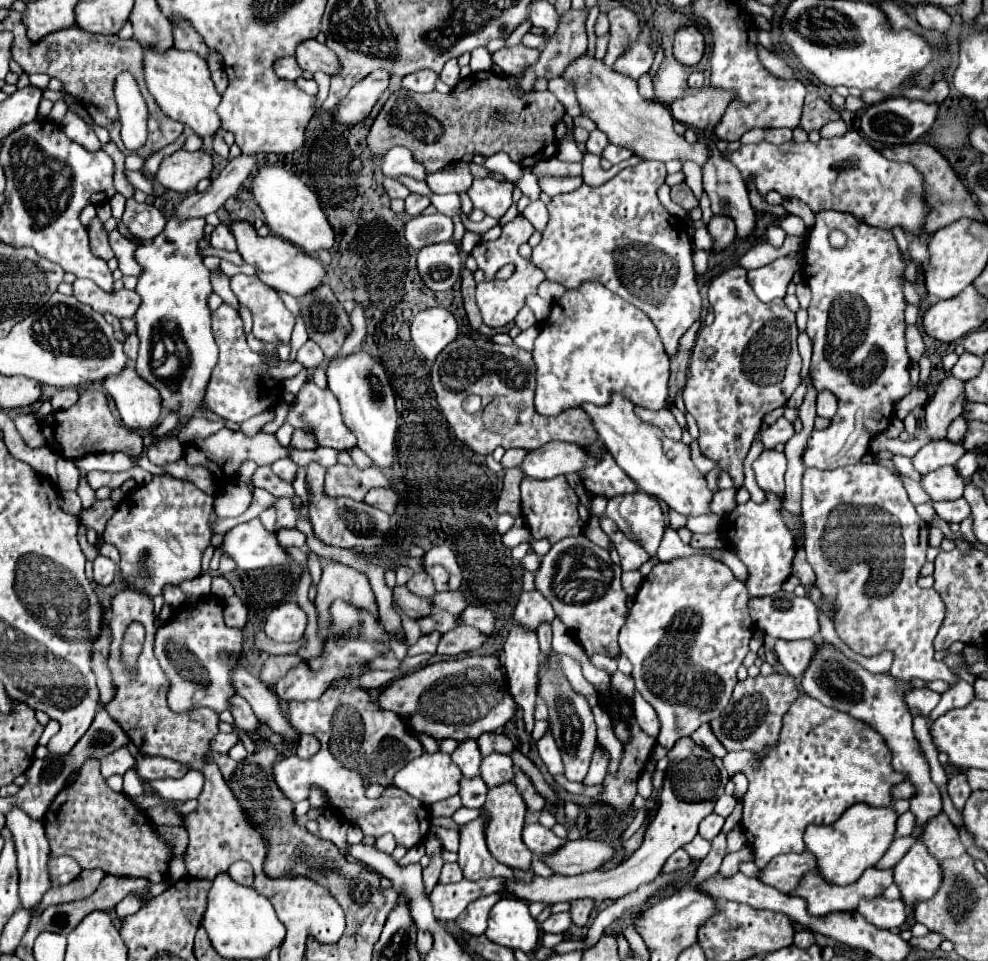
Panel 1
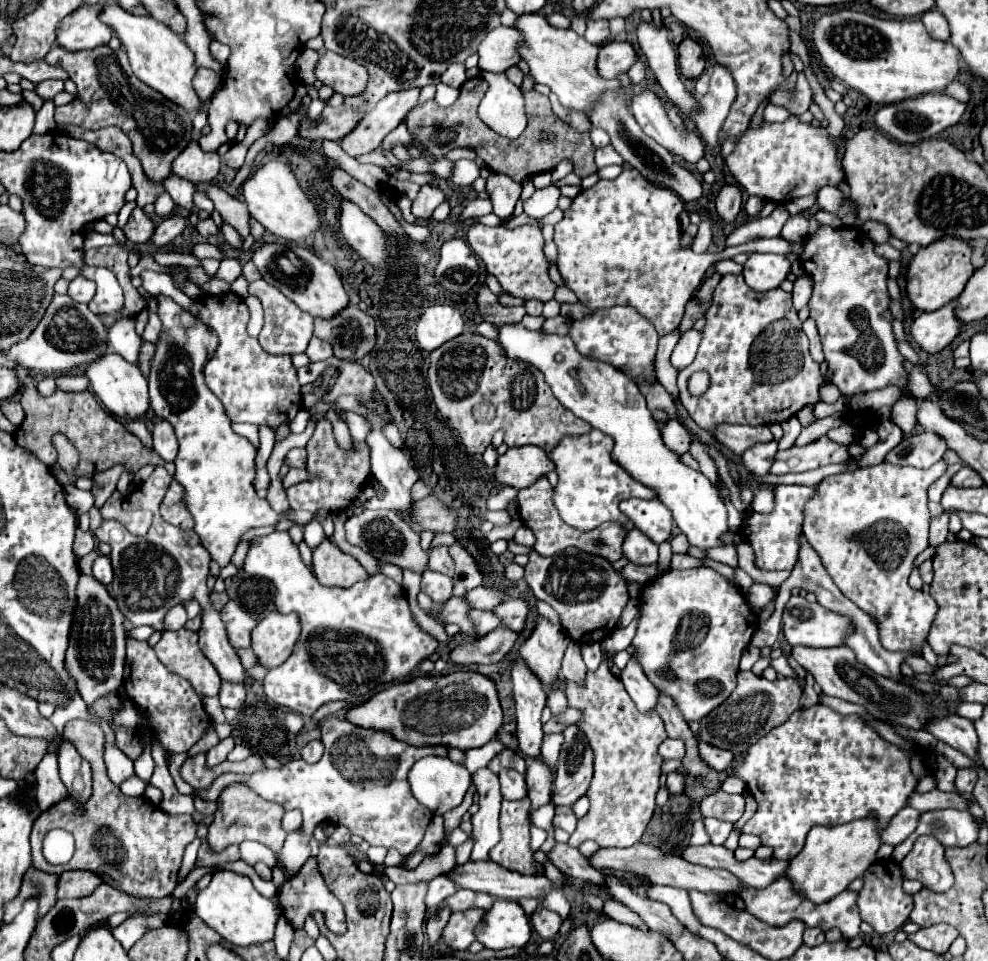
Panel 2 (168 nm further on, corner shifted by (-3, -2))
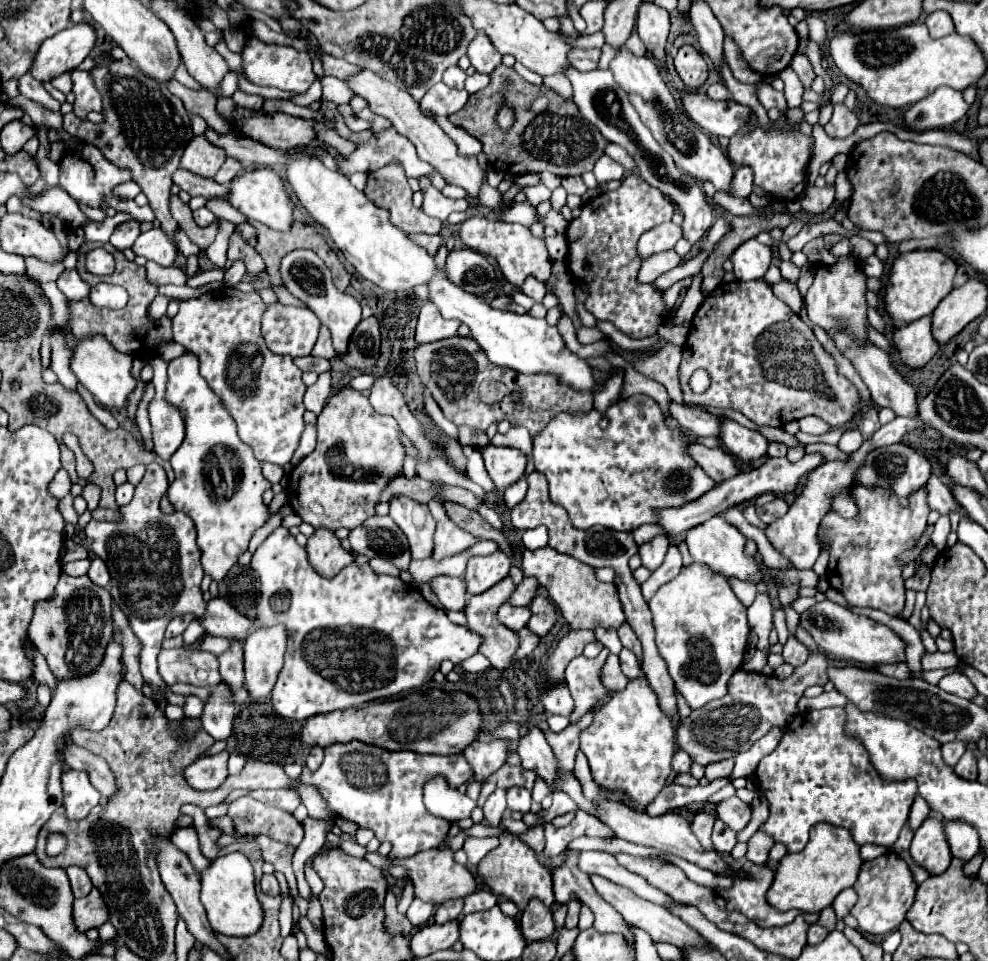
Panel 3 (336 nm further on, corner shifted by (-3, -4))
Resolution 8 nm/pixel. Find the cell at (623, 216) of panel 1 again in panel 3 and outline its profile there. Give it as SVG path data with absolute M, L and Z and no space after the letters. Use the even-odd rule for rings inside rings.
M629 174L621 180L619 190L605 192L603 196L583 204L581 216L567 228L567 266L575 280L589 288L589 298L585 302L587 312L597 320L611 322L629 338L653 336L657 324L663 324L669 314L661 300L663 292L655 290L651 284L637 282L641 258L635 244L643 232L669 222L673 212L675 206L663 192L649 186L639 174Z

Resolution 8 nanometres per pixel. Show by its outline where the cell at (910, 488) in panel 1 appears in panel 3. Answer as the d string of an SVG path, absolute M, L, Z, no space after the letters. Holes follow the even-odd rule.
M941 516L941 518L937 520L937 524L935 524L933 534L931 534L931 540L933 540L933 544L935 544L935 548L937 548L939 552L947 548L947 536L949 536L949 532L951 532L949 518L947 518L947 516Z

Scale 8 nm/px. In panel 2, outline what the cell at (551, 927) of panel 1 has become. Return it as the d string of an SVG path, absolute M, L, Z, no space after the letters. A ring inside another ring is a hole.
M539 906L539 908L533 912L533 916L531 916L531 924L533 924L535 932L537 932L543 940L551 940L551 938L557 936L563 920L561 920L561 916L557 916L555 912L549 912L549 910L545 910L545 908Z

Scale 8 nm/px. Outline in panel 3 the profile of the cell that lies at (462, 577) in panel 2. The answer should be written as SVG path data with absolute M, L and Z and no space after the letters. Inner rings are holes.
M503 552L471 558L465 572L469 594L481 594L489 590L509 574L509 568L511 568L511 560Z

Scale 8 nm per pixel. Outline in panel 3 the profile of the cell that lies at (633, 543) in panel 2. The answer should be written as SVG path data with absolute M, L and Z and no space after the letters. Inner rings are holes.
M657 536L647 544L639 546L639 556L643 560L643 566L649 570L657 570L663 564L663 558L669 548L669 538L667 536Z

